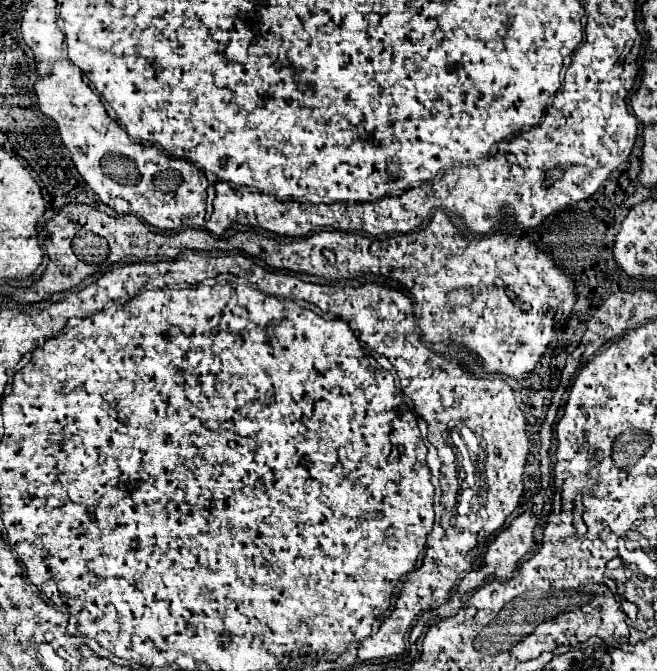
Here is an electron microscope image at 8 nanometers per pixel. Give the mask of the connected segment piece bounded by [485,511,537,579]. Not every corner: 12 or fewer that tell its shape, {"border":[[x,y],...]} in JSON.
{"border":[[515,517],[487,547],[485,563],[507,579],[535,546],[537,517]]}

